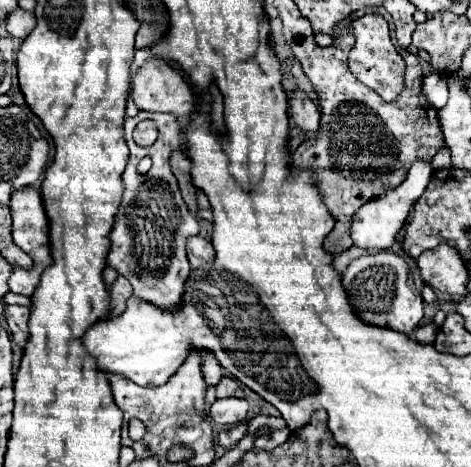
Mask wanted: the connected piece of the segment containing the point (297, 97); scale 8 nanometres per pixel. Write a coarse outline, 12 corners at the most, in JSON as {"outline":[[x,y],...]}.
{"outline":[[300,88],[292,92],[290,116],[304,134],[316,134],[320,112]]}

